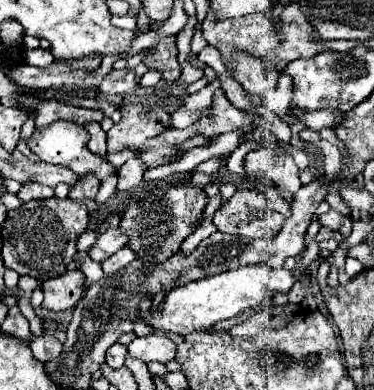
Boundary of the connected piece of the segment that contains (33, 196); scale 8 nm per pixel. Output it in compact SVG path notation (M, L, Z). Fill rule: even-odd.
M28 182L28 184L24 184L24 188L16 196L22 202L28 202L28 200L46 200L46 198L52 198L54 196L54 190L50 186Z

